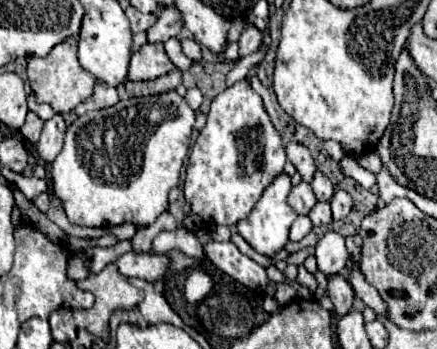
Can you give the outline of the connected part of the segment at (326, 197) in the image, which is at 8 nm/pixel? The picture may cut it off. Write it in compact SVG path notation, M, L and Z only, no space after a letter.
M321 172L315 174L315 178L311 182L311 188L313 188L313 192L315 192L319 202L329 202L333 198L333 192L335 192L333 184L329 182L329 178L325 178Z

